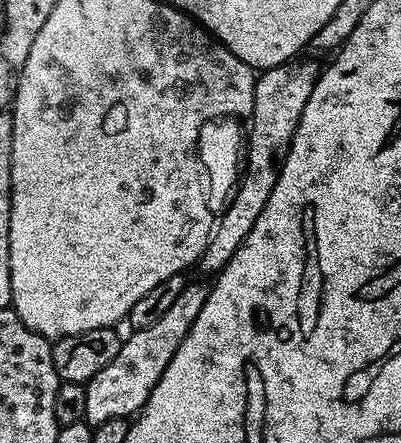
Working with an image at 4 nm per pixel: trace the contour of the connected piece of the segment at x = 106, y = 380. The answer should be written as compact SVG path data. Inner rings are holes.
M187 281L184 292L176 296L172 308L168 308L168 312L164 312L164 316L160 316L156 324L148 324L148 328L136 330L134 335L127 337L116 360L108 364L108 368L100 368L92 381L85 383L88 396L84 408L85 421L91 427L104 424L104 420L129 419L137 415L148 400L152 388L156 388L164 368L168 368L168 360L172 360L172 356L176 356L176 348L184 344L188 328L196 324L196 316L200 316L200 308L204 308L207 293L207 283Z

